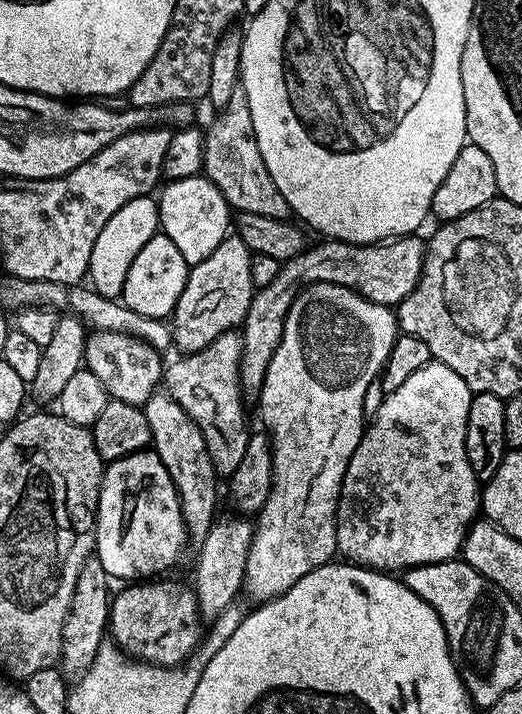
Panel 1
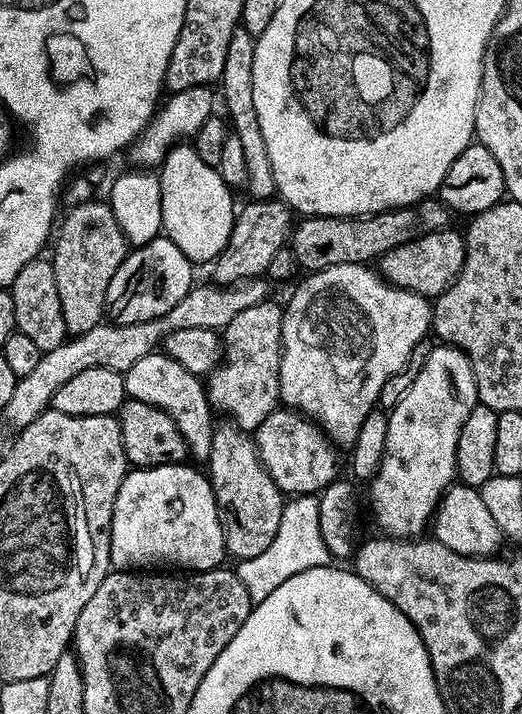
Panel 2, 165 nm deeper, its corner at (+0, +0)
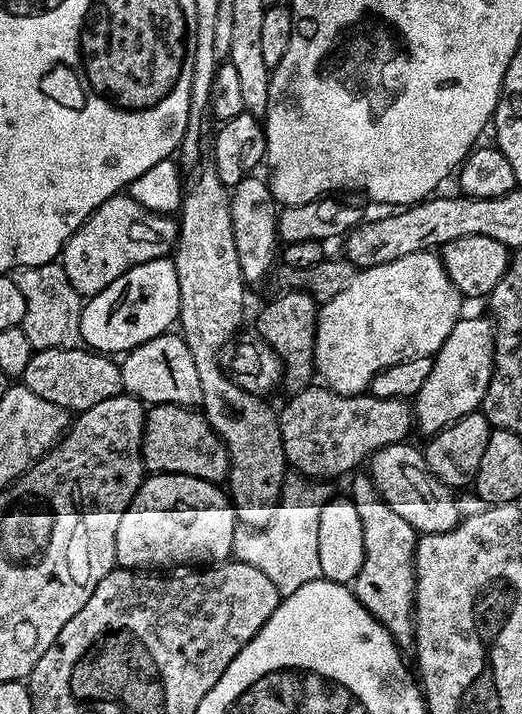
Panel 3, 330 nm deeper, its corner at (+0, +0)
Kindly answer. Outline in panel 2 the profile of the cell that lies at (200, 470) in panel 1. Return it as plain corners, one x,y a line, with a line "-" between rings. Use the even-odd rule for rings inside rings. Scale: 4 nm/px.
157,350
138,358
138,362
134,362
134,366
130,366
130,370
124,373
124,391
131,399
158,406
158,410
170,414
170,418
174,418
174,426
178,426
186,442
189,457
193,461
207,461
210,446
214,446
217,421
212,420
214,409
208,401
208,390
201,377
190,374
186,366
178,366
174,358
165,356
163,351

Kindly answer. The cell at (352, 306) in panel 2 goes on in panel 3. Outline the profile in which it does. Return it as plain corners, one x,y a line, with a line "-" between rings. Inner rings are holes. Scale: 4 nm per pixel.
429,250
418,254
406,254
394,262
386,262
382,266
361,268
349,277
347,283
340,287
332,298
319,305
316,314
316,333
314,334
314,344
312,346
312,367
315,375
319,379
320,376
324,379
321,380
323,387
330,389
331,392
337,392
343,396
358,396
367,393
370,382
382,370
386,370
390,366
398,366
402,362
412,360
416,356
435,357
436,352
442,346
442,342
446,342
446,338
450,338
450,330
454,330
456,323
462,319
460,303
462,303
460,291
456,289
454,282
450,282
450,278
444,269
444,264
435,251

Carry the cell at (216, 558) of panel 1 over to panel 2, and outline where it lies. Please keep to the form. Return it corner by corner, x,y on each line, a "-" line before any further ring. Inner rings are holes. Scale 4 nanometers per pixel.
233,422
217,423
214,446
206,461
206,475
218,506
220,525
224,527
224,551
233,561
252,559
262,554
278,533
286,503
285,493
270,478
256,449
256,441

